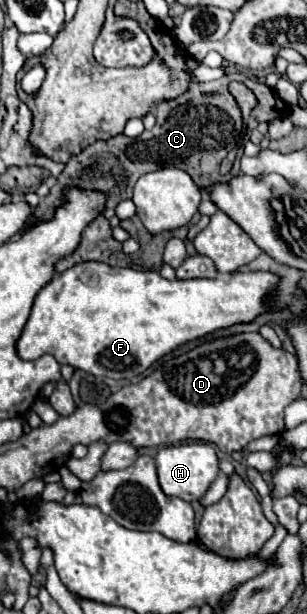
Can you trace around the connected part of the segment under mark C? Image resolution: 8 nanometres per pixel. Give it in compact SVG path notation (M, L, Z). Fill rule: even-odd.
M238 72L226 74L220 80L212 80L212 82L194 82L178 98L164 100L154 108L156 126L152 130L144 130L138 138L128 138L124 134L118 134L110 140L94 142L86 150L82 150L78 156L70 158L66 162L64 172L58 176L58 182L50 190L50 194L42 198L36 210L32 212L24 230L32 228L38 222L52 220L54 212L64 204L66 188L98 190L106 194L104 208L116 208L120 200L132 198L134 182L142 174L154 172L160 168L180 168L188 172L200 188L212 186L216 182L224 182L224 176L220 174L220 162L238 144L242 136L242 114L234 96L228 90L228 84L232 80L246 84L254 94L262 94L262 106L272 106L272 116L278 116L278 118L290 116L290 106L278 98L276 90L260 84L254 78L250 80ZM86 166L92 166L90 174L82 174Z

